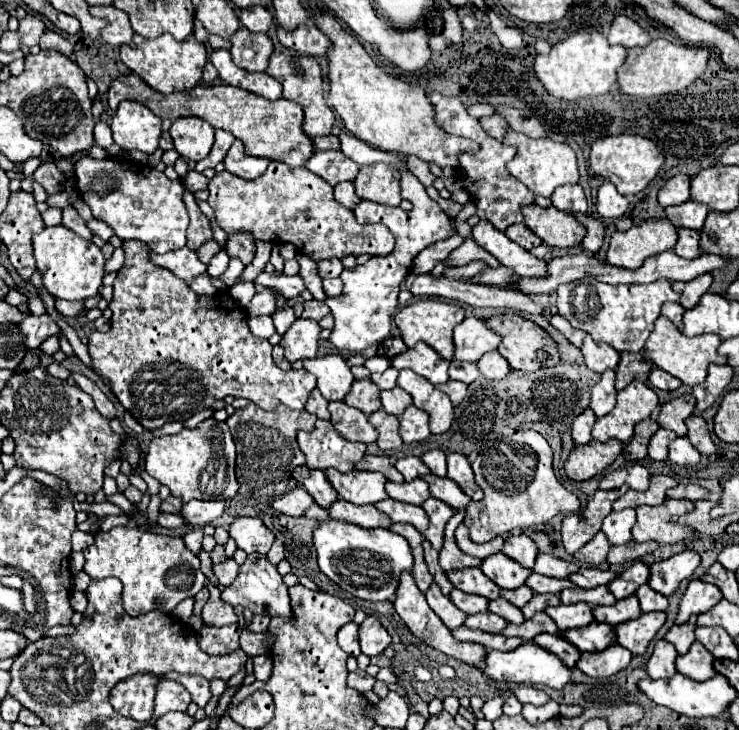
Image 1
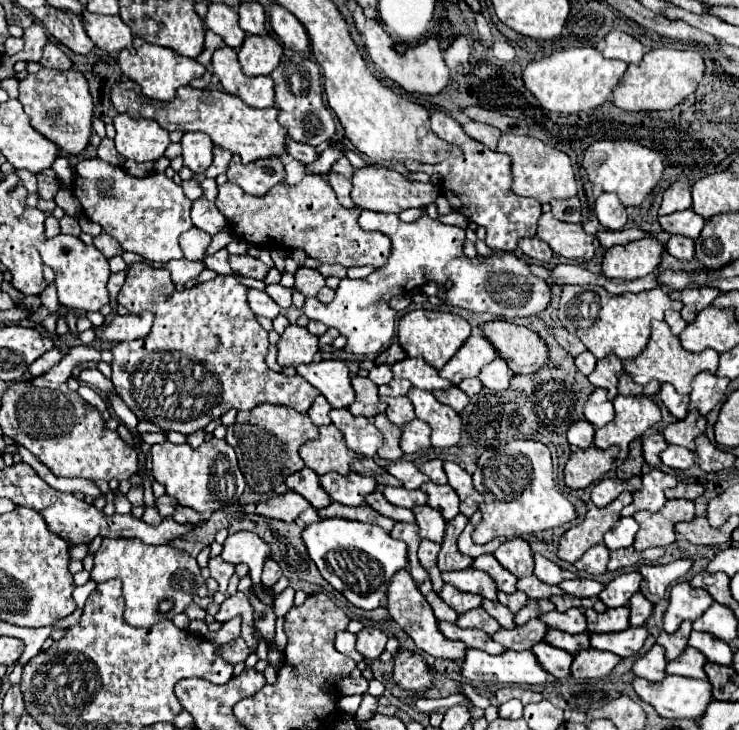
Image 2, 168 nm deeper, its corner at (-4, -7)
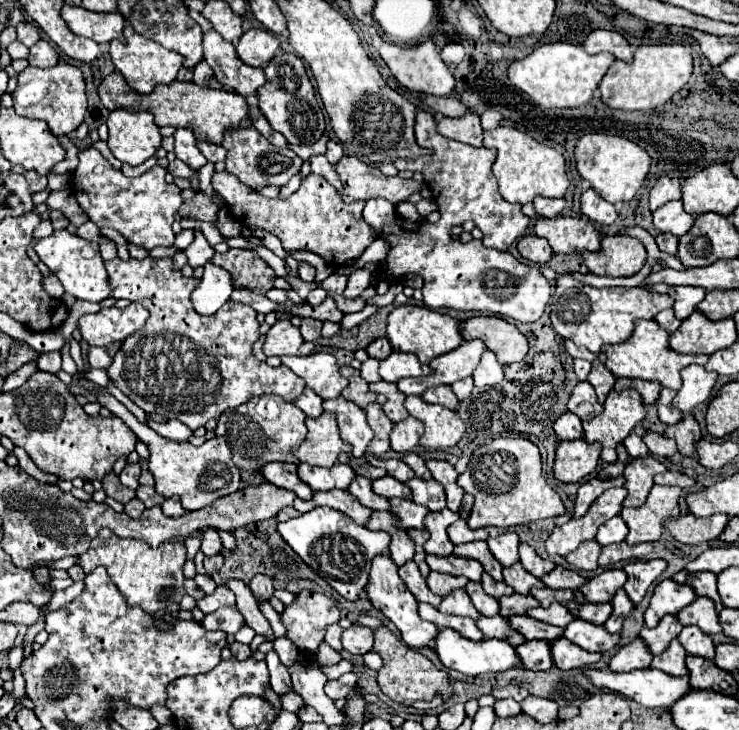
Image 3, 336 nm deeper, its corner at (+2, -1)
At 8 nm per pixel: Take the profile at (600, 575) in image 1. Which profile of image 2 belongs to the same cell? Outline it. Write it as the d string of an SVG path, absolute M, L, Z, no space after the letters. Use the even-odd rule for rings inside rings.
M576 577L572 581L562 581L560 589L564 589L564 593L576 595L576 597L594 597L594 595L598 595L604 589L604 585L594 581L594 579Z

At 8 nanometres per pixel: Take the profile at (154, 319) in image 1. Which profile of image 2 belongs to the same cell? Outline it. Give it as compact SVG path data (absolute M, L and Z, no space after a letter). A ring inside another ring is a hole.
M134 263L128 271L126 283L120 289L116 301L126 305L128 311L140 313L142 309L154 313L154 327L146 339L136 339L130 343L118 343L112 347L112 383L122 401L138 419L146 419L164 431L178 431L190 435L204 429L210 421L222 417L228 409L252 409L264 401L274 405L286 405L300 413L306 413L320 395L320 391L308 385L300 375L286 377L282 373L270 371L264 363L268 351L268 331L256 321L246 291L238 277L214 277L212 281L200 283L194 289L176 291L168 269L152 269L144 263Z

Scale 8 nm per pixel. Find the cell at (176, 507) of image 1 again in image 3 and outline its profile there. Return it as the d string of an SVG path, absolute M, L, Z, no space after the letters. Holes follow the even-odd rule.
M138 487L136 489L136 497L146 505L146 507L154 507L154 505L162 505L164 497L158 495L158 491L154 487Z

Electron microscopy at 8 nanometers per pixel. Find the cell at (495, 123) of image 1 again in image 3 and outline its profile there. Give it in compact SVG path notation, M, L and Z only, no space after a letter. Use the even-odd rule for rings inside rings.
M468 113L464 117L452 119L452 117L438 117L438 133L454 139L454 141L462 141L462 143L470 143L474 147L482 147L482 125L480 125L480 117L476 113Z

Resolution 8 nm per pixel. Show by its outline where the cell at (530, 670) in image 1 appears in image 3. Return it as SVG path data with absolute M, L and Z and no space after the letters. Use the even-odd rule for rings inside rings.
M442 629L438 633L436 645L434 645L440 661L448 667L448 669L456 669L464 675L484 675L484 673L500 673L500 671L508 671L508 669L516 669L522 667L518 653L514 647L510 647L508 643L502 643L498 639L484 639L484 641L470 641L464 639L462 635L458 635L456 631L450 629Z

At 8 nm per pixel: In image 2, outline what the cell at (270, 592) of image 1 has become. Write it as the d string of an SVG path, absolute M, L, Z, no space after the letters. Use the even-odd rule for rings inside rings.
M236 593L234 597L228 597L220 605L220 611L214 617L220 623L226 623L226 621L230 621L234 617L240 617L243 630L240 635L246 641L250 651L256 653L258 645L254 632L252 632L254 628L253 608L250 607L250 601L248 601L248 597L244 593Z

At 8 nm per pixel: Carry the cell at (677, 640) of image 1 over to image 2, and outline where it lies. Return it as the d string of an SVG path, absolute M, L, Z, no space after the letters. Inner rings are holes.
M682 621L682 625L678 627L676 633L668 635L668 633L660 633L656 643L662 645L666 649L666 657L672 661L676 659L686 647L688 647L688 637L690 637L690 631L692 631L692 621Z

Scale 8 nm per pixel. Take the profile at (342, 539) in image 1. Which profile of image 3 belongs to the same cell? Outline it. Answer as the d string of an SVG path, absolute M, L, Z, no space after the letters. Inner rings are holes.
M316 507L296 519L278 523L278 533L304 559L304 563L312 567L346 601L360 599L360 595L366 591L366 581L370 581L372 559L386 555L390 545L390 535L386 535L386 531L370 531L368 527L354 523L348 515L342 515L330 507Z

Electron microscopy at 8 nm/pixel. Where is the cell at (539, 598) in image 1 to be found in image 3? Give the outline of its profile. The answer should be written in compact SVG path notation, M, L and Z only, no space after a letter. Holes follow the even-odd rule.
M514 593L510 597L502 597L500 599L500 615L502 617L512 617L512 615L526 615L526 611L530 607L538 607L538 599L534 599L532 595L520 595Z

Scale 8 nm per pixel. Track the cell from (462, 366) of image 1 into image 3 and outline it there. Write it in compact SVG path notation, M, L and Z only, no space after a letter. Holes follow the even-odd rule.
M466 377L466 379L462 379L462 381L456 381L456 383L452 385L452 389L454 389L456 397L458 397L460 401L464 401L464 399L466 399L466 397L472 393L472 389L474 389L472 377Z

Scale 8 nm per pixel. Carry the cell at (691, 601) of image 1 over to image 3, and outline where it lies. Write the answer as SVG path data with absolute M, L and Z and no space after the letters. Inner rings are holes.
M664 579L656 585L654 595L650 599L650 605L646 609L646 625L656 627L660 619L668 613L678 613L680 609L688 607L698 595L694 595L692 587L686 587L682 583L676 583L674 579Z

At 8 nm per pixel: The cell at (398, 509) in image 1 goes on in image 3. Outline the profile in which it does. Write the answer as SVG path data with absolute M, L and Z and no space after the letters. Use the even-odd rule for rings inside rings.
M358 477L350 483L350 493L364 505L364 507L370 507L370 509L386 509L390 511L390 501L386 497L380 497L372 491L372 481L366 479L366 477Z

